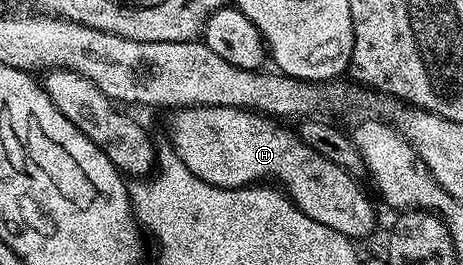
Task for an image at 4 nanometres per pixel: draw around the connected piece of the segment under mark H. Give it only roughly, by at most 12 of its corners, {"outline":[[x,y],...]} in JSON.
{"outline":[[178,107],[171,151],[215,188],[275,182],[349,241],[361,181],[246,108]]}

